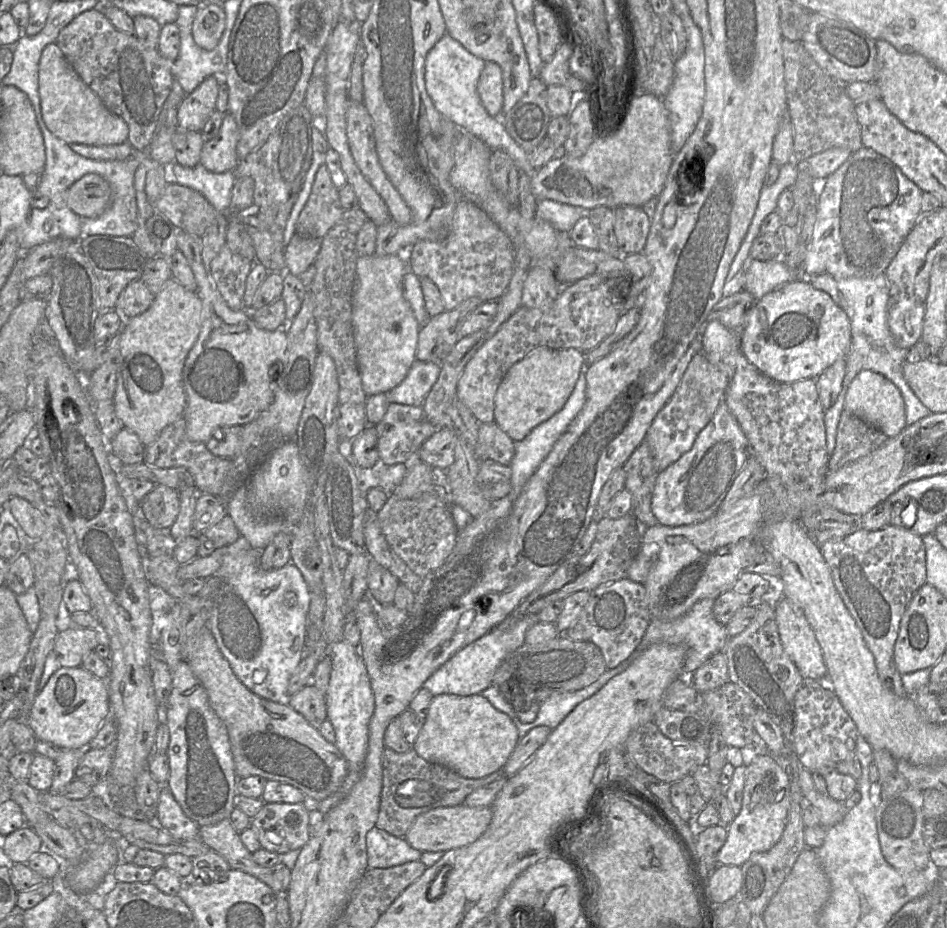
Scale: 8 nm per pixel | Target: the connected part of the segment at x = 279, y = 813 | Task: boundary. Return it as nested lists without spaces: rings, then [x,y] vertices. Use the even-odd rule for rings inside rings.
[[[264,803],[263,807],[251,818],[250,827],[256,832],[261,848],[277,854],[300,850],[309,840],[309,810],[303,803]]]

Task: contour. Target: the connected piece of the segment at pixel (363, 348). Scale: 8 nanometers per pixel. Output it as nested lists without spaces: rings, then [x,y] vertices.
[[[405,253],[380,256],[358,257],[353,292],[352,324],[356,346],[357,363],[362,387],[367,396],[387,393],[397,387],[406,377],[416,360],[420,325],[410,304],[404,297],[404,276],[409,271]]]

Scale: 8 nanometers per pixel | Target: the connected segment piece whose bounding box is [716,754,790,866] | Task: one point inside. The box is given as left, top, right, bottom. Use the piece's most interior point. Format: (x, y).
(759, 825)

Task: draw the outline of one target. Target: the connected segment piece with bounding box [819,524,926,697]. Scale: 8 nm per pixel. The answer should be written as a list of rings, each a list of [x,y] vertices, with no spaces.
[[[888,525],[879,530],[857,529],[852,534],[819,545],[832,574],[834,584],[864,640],[874,656],[878,676],[883,686],[899,697],[907,696],[901,674],[894,661],[894,646],[904,612],[918,589],[926,583],[926,550],[922,536],[904,527]]]

